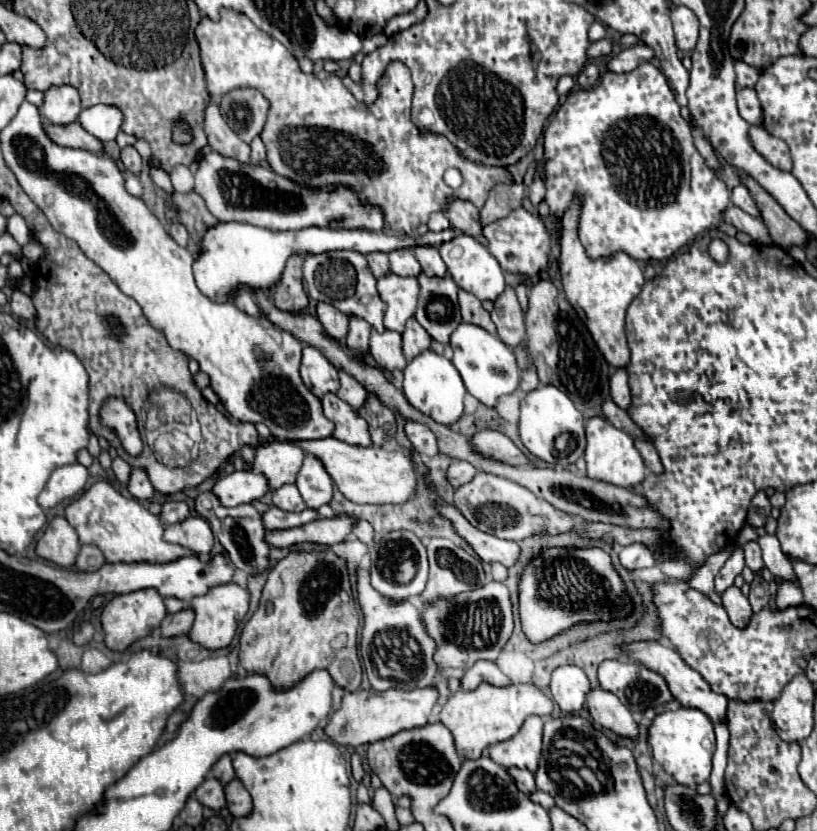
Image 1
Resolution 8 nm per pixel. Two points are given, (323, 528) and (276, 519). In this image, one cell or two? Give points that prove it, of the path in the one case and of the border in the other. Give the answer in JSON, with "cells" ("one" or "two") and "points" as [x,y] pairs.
{"cells":"two","points":[[266,529],[273,531],[286,530],[287,528],[296,528],[297,526],[304,526],[309,522],[318,520],[320,517]]}

